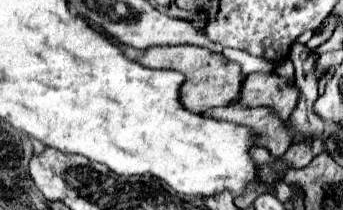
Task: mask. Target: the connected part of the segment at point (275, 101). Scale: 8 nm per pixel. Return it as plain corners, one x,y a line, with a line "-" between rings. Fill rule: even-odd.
250,74
244,78
240,100
232,106
266,106
276,112
276,116
284,116
288,120
292,108
296,106
298,90
296,86
288,86
286,80
278,74

